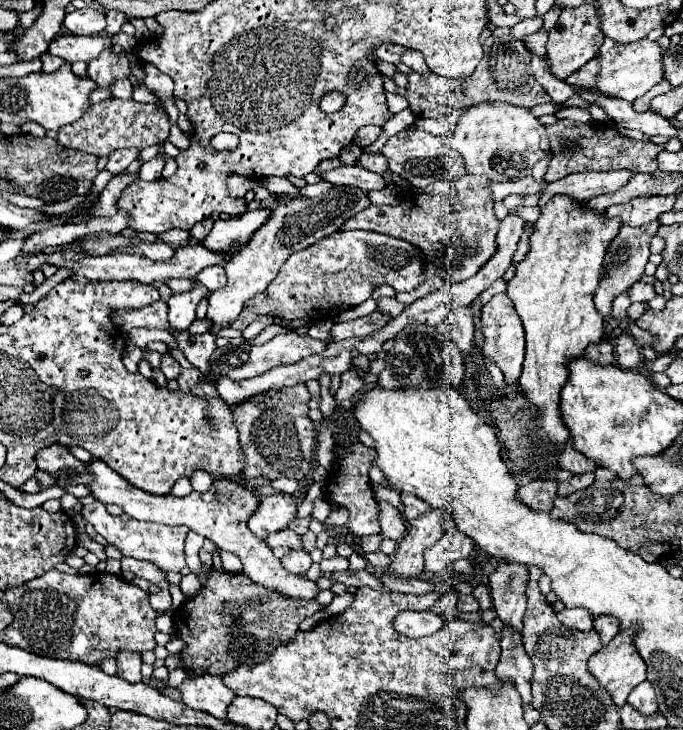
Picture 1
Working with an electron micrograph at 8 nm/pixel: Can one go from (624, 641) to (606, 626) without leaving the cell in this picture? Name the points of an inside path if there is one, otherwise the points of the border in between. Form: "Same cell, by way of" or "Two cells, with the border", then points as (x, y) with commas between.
Two cells, with the border (603, 646), (608, 645), (608, 643), (610, 643), (610, 641), (612, 641), (612, 639), (621, 630)

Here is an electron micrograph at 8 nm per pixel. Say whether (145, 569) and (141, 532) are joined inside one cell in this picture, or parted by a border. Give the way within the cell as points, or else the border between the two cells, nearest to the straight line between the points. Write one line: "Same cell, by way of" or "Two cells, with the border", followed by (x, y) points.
Two cells, with the border (124, 556), (151, 561), (166, 572)

